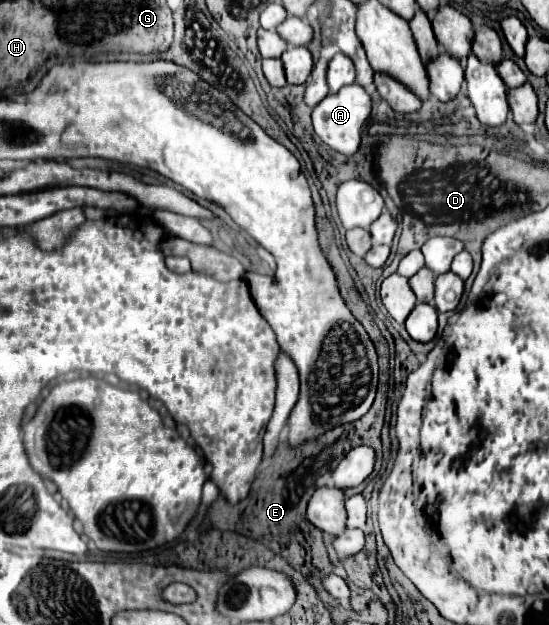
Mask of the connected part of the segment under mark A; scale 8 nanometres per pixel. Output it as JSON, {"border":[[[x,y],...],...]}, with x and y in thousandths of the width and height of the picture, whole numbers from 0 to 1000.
{"border":[[[641,133],[641,136],[623,139],[616,149],[601,149],[594,158],[587,158],[568,178],[568,197],[572,197],[576,216],[601,238],[627,245],[627,248],[645,248],[652,242],[652,232],[656,232],[659,203],[663,203],[667,190],[674,187],[674,181],[678,181],[674,152],[663,146],[659,136]]]}

